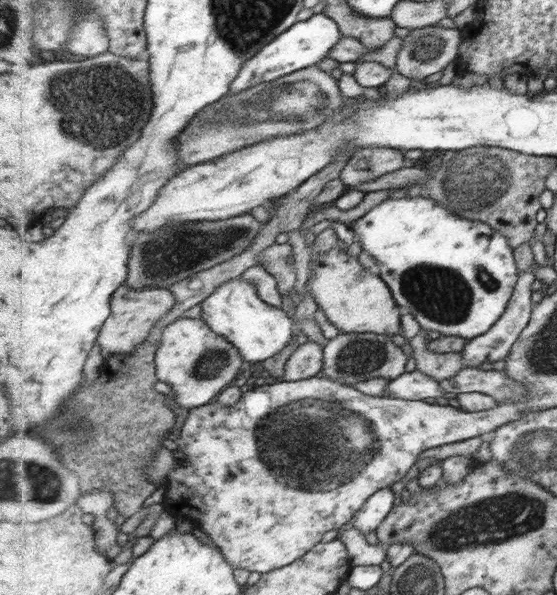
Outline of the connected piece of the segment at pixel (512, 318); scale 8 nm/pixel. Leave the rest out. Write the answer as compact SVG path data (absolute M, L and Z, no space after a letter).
M538 264L532 265L528 270L521 273L521 278L518 284L518 291L515 293L514 298L510 301L509 310L497 322L493 330L482 335L481 337L473 338L462 352L465 354L465 361L467 366L478 367L486 362L500 362L500 360L507 360L513 352L514 345L522 336L522 333L528 328L530 321L533 317L533 310L535 304L532 302L532 293L534 292L534 282L538 280L537 275Z

